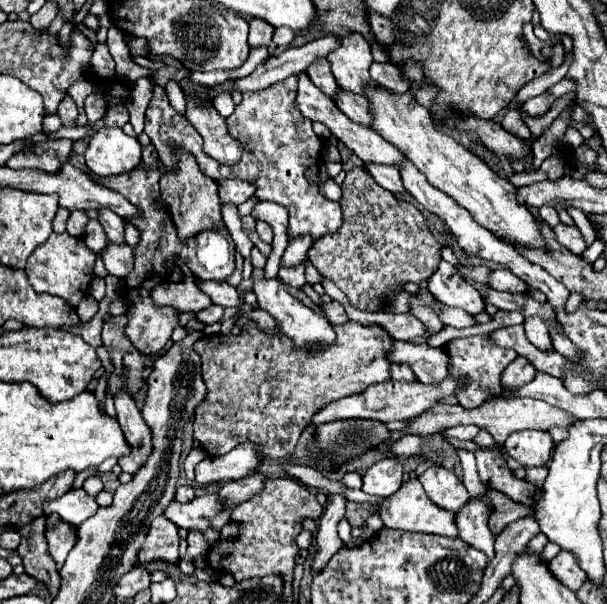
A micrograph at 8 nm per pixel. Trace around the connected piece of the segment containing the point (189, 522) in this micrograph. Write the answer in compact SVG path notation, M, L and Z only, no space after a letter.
M204 494L186 504L172 500L172 504L168 504L164 510L164 516L178 524L178 528L202 530L210 544L218 542L222 526L230 522L230 514L232 508L224 508L218 494Z

